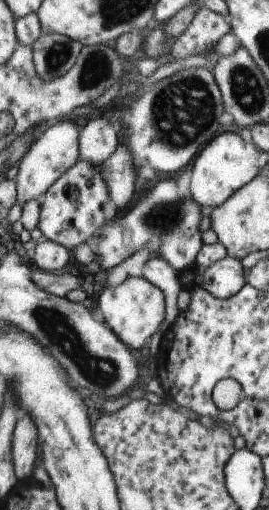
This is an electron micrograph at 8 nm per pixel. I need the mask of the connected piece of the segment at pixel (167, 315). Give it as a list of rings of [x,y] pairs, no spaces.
[[[151,257],[143,263],[142,278],[153,283],[163,293],[165,312],[162,321],[170,325],[179,312],[176,305],[176,296],[182,287],[178,280],[179,274],[163,259]]]

